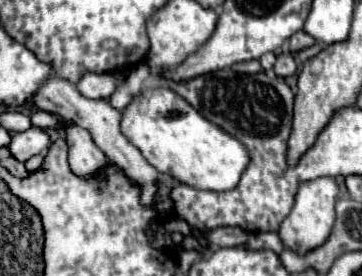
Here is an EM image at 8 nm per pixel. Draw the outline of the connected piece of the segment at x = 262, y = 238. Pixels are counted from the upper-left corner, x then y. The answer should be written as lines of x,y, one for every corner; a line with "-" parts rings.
252,233
246,241
246,249
256,251
256,249
270,249
274,253
282,253
284,245
276,233

